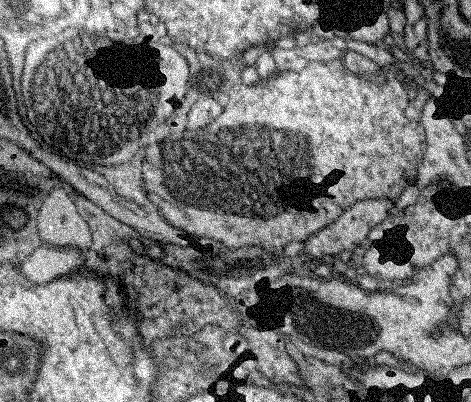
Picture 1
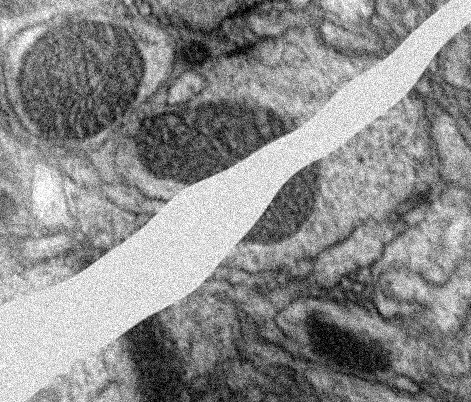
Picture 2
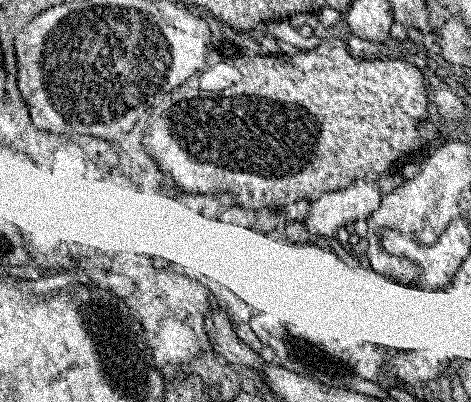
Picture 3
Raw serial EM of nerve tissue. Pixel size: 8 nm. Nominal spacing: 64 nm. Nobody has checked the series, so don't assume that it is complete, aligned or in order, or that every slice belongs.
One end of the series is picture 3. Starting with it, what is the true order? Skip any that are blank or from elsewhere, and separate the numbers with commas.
3, 2, 1

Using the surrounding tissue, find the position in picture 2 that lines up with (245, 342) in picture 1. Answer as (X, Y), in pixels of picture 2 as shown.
(263, 366)

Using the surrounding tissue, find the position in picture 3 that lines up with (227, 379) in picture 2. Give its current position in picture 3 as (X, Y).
(199, 369)

